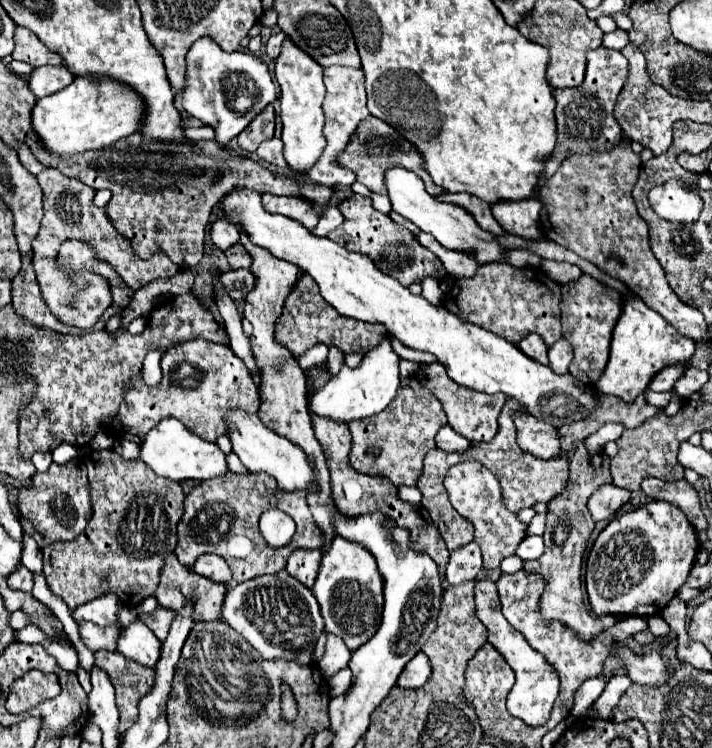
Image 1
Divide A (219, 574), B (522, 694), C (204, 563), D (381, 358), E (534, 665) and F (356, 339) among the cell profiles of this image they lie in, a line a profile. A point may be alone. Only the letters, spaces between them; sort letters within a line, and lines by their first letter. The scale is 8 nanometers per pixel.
A C
B E
D
F

